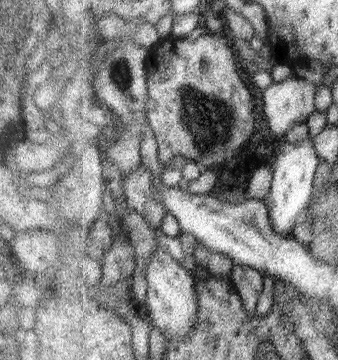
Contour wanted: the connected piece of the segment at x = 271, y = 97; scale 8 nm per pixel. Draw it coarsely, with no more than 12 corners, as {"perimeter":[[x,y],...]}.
{"perimeter":[[299,76],[263,90],[264,115],[281,142],[317,111],[318,86]]}

